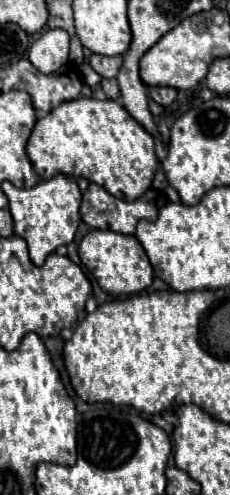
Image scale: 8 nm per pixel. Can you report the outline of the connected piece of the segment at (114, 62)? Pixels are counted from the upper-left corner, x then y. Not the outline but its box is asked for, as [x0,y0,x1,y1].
[90,54,122,78]

